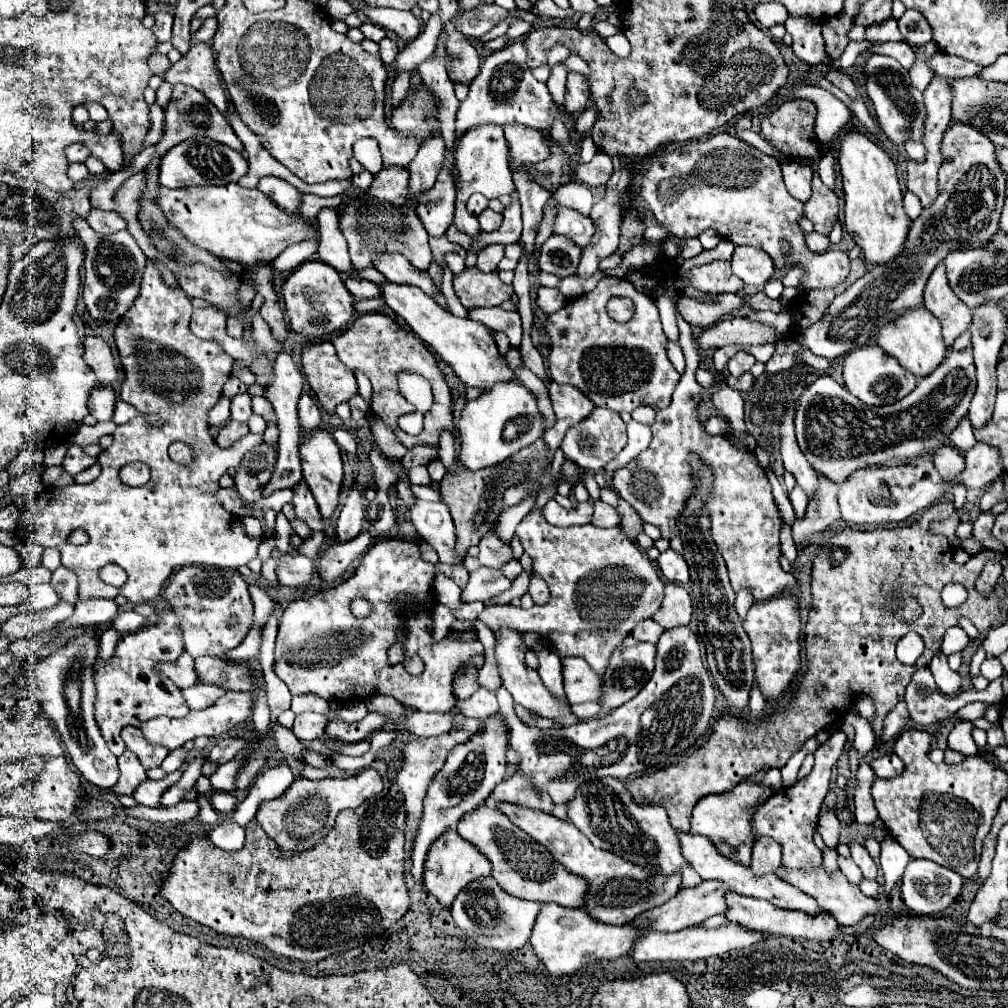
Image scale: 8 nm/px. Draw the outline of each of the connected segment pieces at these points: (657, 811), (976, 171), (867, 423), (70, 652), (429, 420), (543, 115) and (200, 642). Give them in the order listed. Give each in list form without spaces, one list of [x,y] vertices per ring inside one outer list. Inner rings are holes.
[[[600,778],[600,782],[592,780],[584,784],[576,798],[568,804],[570,822],[588,836],[588,840],[602,850],[610,850],[628,862],[636,862],[654,870],[660,876],[672,876],[676,872],[682,874],[680,888],[690,888],[702,884],[702,878],[682,856],[682,846],[678,842],[676,830],[668,822],[666,810],[662,806],[638,806],[626,786],[616,778]]]
[[[952,122],[940,146],[944,158],[938,172],[940,196],[912,222],[902,256],[890,264],[872,266],[872,270],[834,298],[826,314],[812,324],[810,330],[804,330],[798,342],[826,358],[838,358],[854,348],[868,346],[876,322],[882,316],[888,312],[906,312],[922,304],[926,280],[948,252],[956,248],[976,248],[988,242],[998,230],[1000,210],[1006,198],[1006,174],[996,160],[996,150],[994,142],[974,126]]]
[[[970,346],[966,350],[948,352],[942,366],[938,366],[938,370],[934,370],[930,376],[922,378],[914,388],[914,392],[888,406],[866,406],[858,398],[854,398],[844,386],[840,386],[834,378],[818,376],[808,388],[804,388],[796,406],[798,446],[802,454],[806,454],[810,466],[838,486],[846,482],[846,478],[850,478],[854,470],[866,466],[882,466],[894,458],[914,460],[920,458],[922,454],[930,454],[930,458],[934,458],[940,446],[950,444],[950,430],[954,430],[954,426],[958,426],[958,422],[968,414],[968,406],[974,396],[974,390],[976,390],[976,370],[974,370],[974,356],[970,354]]]
[[[82,634],[78,638],[68,638],[68,642],[60,650],[56,650],[54,654],[50,654],[48,658],[40,660],[32,666],[32,682],[34,682],[32,692],[20,690],[16,686],[14,686],[14,690],[18,692],[20,698],[34,698],[40,702],[42,712],[56,726],[56,730],[62,736],[62,742],[66,746],[66,752],[68,752],[70,760],[74,762],[76,770],[82,774],[82,778],[98,788],[110,790],[118,782],[118,764],[116,764],[116,756],[108,750],[108,746],[98,730],[98,724],[94,720],[92,674],[94,674],[96,656],[98,656],[98,640],[96,638],[92,638],[88,634]],[[70,684],[76,684],[76,688],[80,692],[78,702],[68,700]]]
[[[364,314],[358,320],[352,322],[350,330],[346,330],[344,334],[338,334],[336,338],[330,338],[330,342],[334,344],[336,354],[338,354],[338,358],[344,366],[348,366],[352,370],[360,370],[368,376],[368,380],[372,382],[372,392],[374,392],[372,394],[372,410],[398,434],[400,442],[406,448],[414,448],[418,444],[438,448],[438,440],[440,440],[442,430],[448,430],[448,432],[454,434],[452,392],[448,388],[448,382],[446,382],[444,374],[438,368],[436,358],[432,356],[432,352],[424,346],[424,342],[420,338],[416,338],[410,332],[404,332],[392,318],[388,318],[384,314]],[[400,372],[416,372],[416,374],[428,378],[428,382],[432,384],[434,404],[424,414],[424,430],[418,436],[406,434],[396,424],[396,420],[402,414],[408,414],[408,412],[416,410],[412,404],[408,404],[408,400],[398,390],[398,374]]]
[[[524,42],[508,44],[506,48],[492,52],[480,66],[478,76],[468,84],[468,98],[460,104],[456,114],[456,134],[462,136],[468,128],[480,124],[524,124],[538,130],[548,130],[558,106],[552,102],[552,96],[546,84],[538,82],[528,68],[528,50]]]
[[[184,566],[174,572],[164,586],[164,600],[170,610],[182,618],[180,630],[186,650],[196,656],[220,656],[226,650],[236,648],[252,626],[252,598],[248,594],[246,580],[236,570],[220,570],[210,566]],[[230,614],[238,616],[236,624],[230,624]]]

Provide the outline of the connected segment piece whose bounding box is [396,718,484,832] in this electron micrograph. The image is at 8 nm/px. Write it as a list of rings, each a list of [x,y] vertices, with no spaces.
[[[472,718],[472,720],[464,722],[464,728],[460,728],[460,730],[452,730],[452,732],[446,732],[442,736],[432,736],[432,738],[418,738],[404,746],[404,766],[398,772],[396,784],[400,786],[404,800],[406,800],[406,820],[410,824],[410,832],[418,830],[418,822],[422,820],[422,802],[426,798],[426,790],[428,790],[430,782],[434,780],[434,774],[438,774],[438,770],[442,770],[450,750],[462,742],[468,742],[482,726],[484,726],[482,718]]]

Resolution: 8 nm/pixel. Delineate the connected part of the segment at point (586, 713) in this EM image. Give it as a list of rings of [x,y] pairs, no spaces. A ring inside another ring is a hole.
[[[584,702],[584,704],[574,704],[572,712],[580,718],[580,720],[588,720],[588,718],[596,718],[600,714],[600,704],[594,702]]]

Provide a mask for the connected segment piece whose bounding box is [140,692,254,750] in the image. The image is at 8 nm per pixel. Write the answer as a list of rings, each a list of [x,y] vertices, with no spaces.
[[[226,692],[222,698],[218,698],[218,702],[214,702],[214,706],[208,706],[206,710],[190,712],[186,718],[166,718],[166,716],[152,718],[150,722],[144,722],[140,730],[150,744],[176,750],[198,736],[220,736],[230,728],[234,728],[236,724],[244,722],[246,718],[252,716],[252,700],[254,700],[252,692]]]

